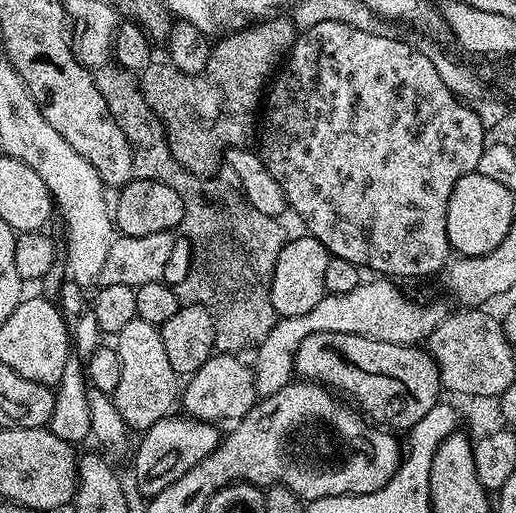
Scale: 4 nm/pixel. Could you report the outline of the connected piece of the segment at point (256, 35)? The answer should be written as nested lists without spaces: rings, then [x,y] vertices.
[[[270,16],[251,23],[242,30],[221,37],[217,41],[219,43],[211,47],[208,62],[201,72],[210,74],[210,78],[222,78],[222,94],[226,94],[226,98],[230,98],[230,102],[242,102],[242,106],[250,106],[250,102],[254,102],[254,94],[264,94],[269,78],[294,46],[298,28],[295,28],[288,19],[278,17],[282,16]]]

